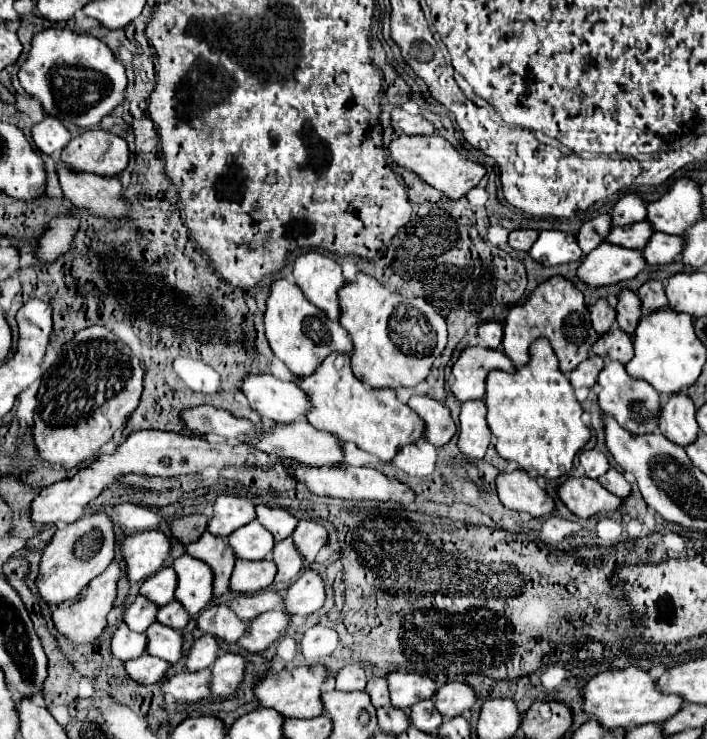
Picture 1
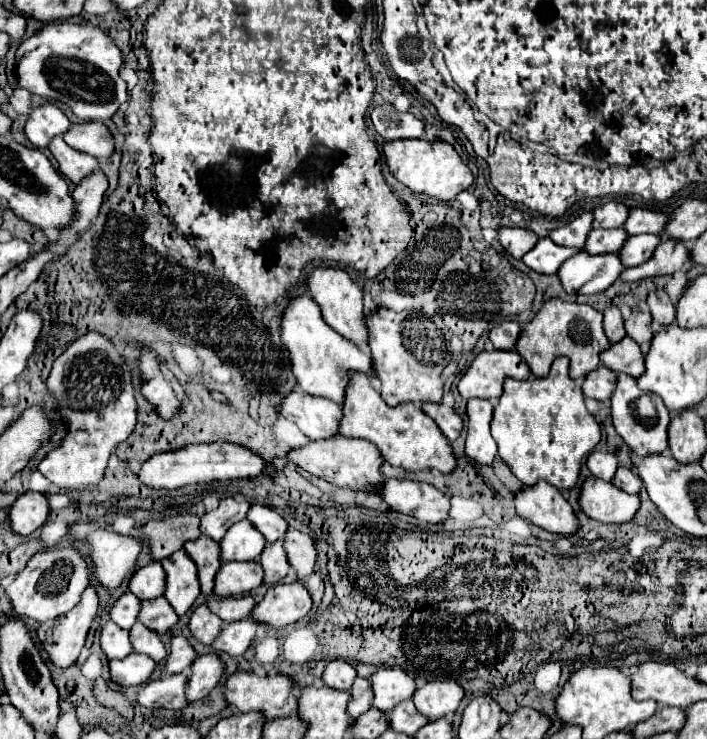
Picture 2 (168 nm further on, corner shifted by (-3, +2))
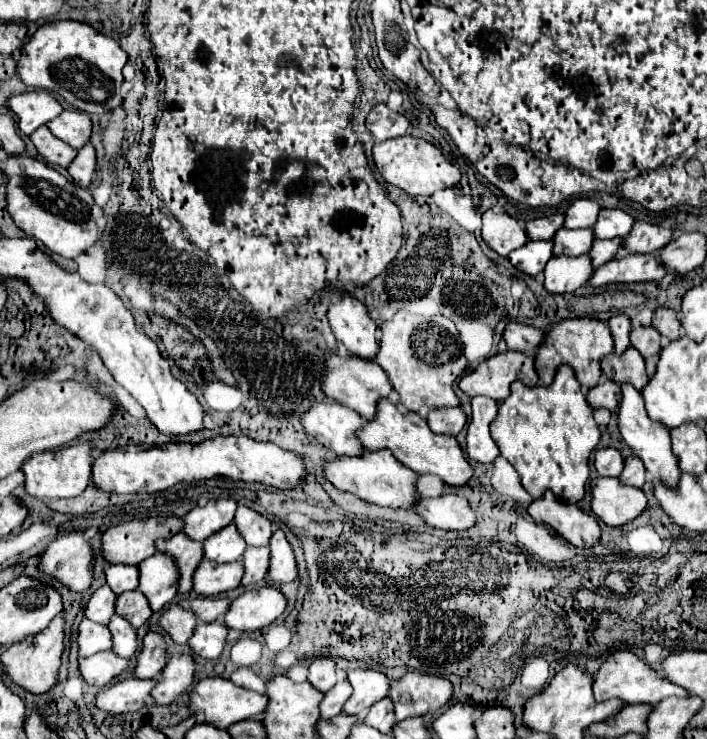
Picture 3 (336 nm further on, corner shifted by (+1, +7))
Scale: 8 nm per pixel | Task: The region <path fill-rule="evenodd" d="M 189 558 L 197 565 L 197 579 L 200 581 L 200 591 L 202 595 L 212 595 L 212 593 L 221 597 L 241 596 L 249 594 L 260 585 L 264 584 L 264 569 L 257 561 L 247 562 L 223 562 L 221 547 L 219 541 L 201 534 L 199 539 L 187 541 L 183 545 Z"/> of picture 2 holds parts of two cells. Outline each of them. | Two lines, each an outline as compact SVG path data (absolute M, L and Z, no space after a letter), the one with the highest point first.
M201 534L199 539L187 541L183 549L197 565L197 579L200 581L202 595L212 595L217 571L223 565L220 542Z
M257 561L223 562L217 571L214 594L221 597L249 594L264 584L264 569Z

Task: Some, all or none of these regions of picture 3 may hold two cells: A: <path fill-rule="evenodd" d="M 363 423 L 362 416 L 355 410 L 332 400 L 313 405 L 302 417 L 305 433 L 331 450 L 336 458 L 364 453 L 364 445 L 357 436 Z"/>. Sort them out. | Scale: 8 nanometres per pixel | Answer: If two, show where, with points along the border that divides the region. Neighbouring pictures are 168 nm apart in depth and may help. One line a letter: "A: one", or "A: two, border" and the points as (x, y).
A: one

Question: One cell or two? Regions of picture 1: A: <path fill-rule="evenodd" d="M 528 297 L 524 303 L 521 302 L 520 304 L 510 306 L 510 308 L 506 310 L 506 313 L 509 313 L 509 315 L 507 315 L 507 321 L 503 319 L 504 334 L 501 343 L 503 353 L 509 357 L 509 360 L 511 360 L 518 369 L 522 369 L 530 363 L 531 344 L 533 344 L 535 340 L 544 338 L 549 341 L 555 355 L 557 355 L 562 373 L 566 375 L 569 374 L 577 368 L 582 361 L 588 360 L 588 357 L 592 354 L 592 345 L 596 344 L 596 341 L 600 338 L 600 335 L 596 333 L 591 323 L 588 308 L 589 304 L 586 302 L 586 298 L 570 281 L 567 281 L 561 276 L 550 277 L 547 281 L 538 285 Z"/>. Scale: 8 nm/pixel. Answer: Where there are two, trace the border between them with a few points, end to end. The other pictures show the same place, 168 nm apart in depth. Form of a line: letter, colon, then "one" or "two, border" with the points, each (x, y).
A: one

